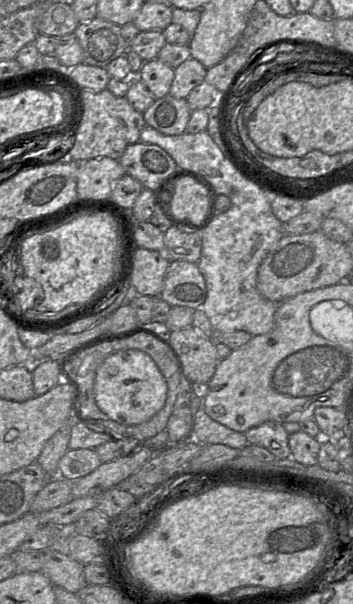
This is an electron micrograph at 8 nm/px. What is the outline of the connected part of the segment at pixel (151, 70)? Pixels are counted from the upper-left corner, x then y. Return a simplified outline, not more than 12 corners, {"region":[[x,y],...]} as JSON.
{"region":[[155,58],[134,76],[154,99],[169,94],[174,68]]}

